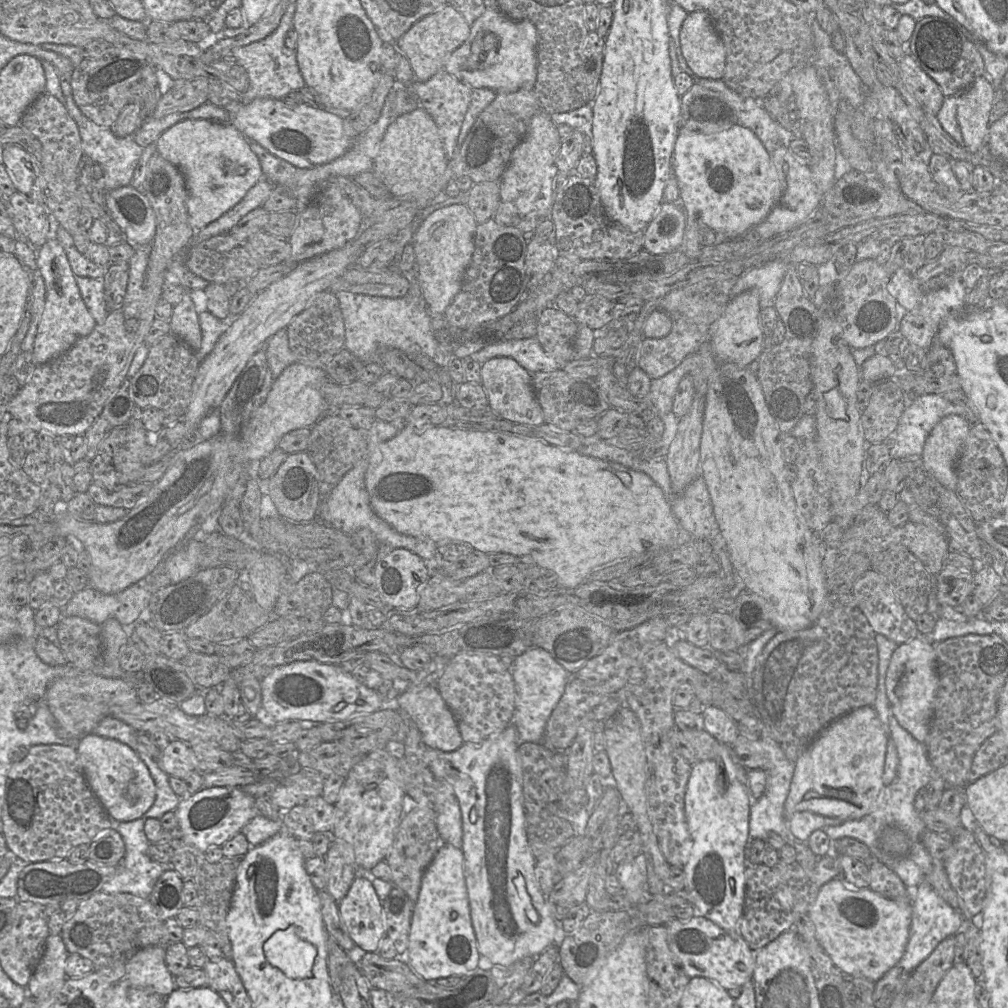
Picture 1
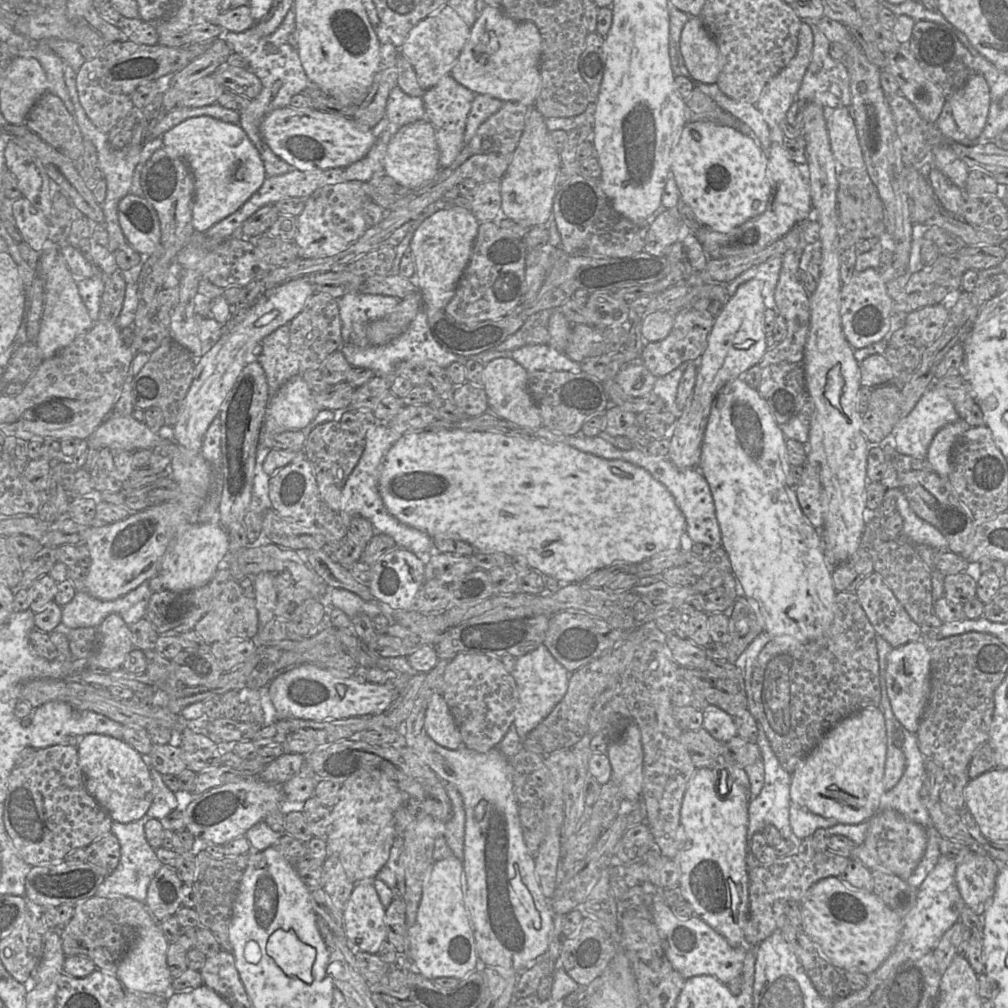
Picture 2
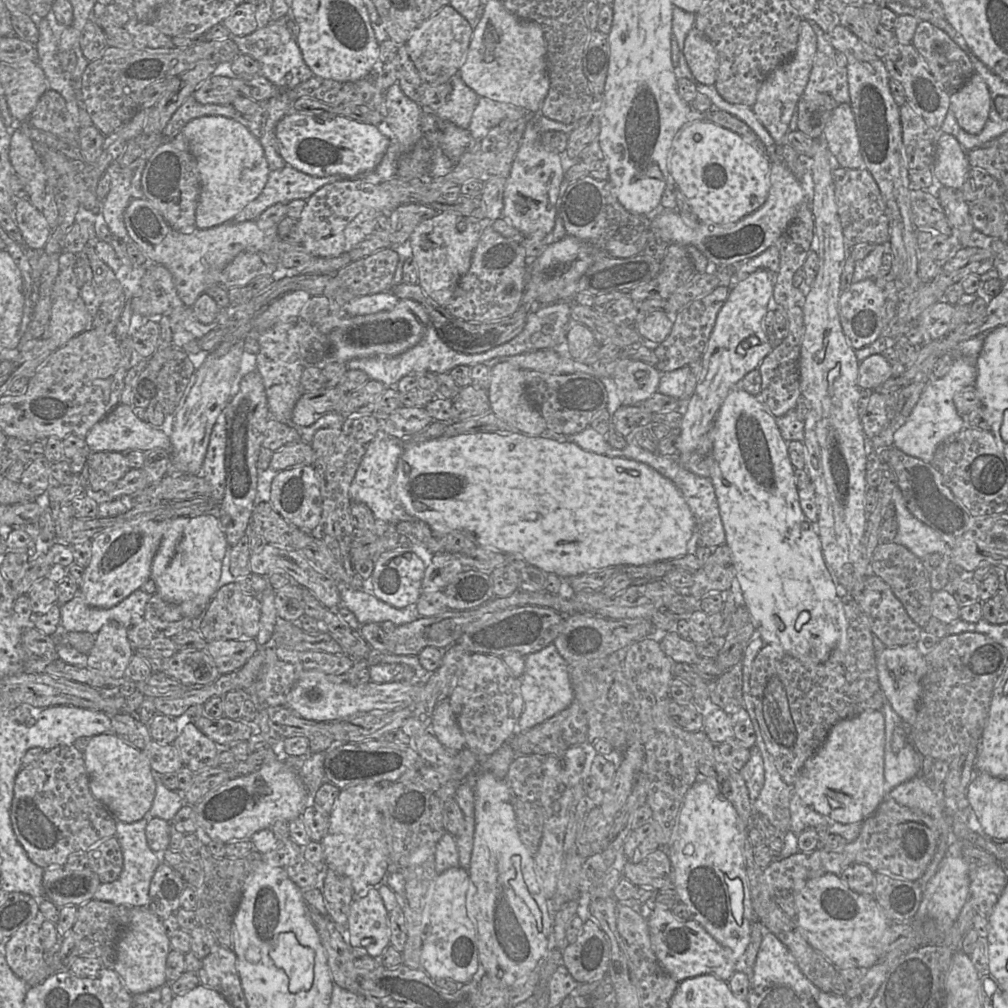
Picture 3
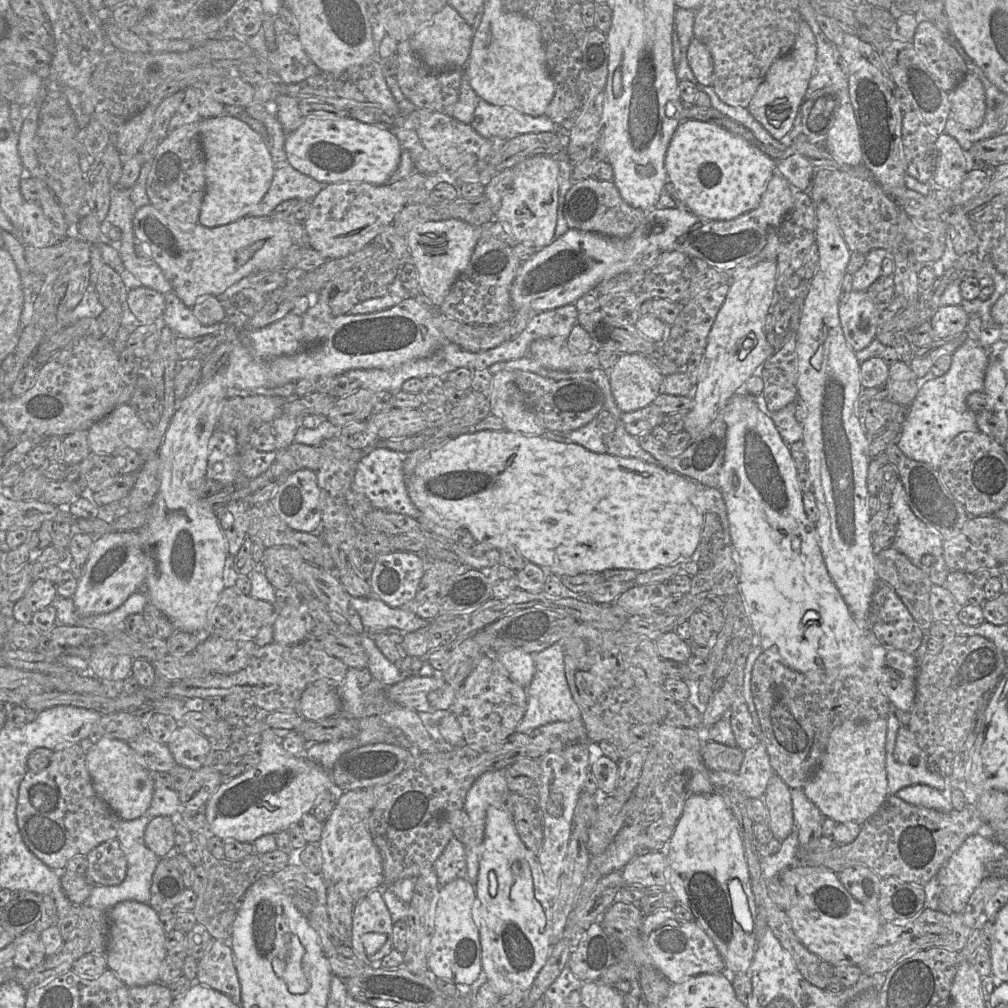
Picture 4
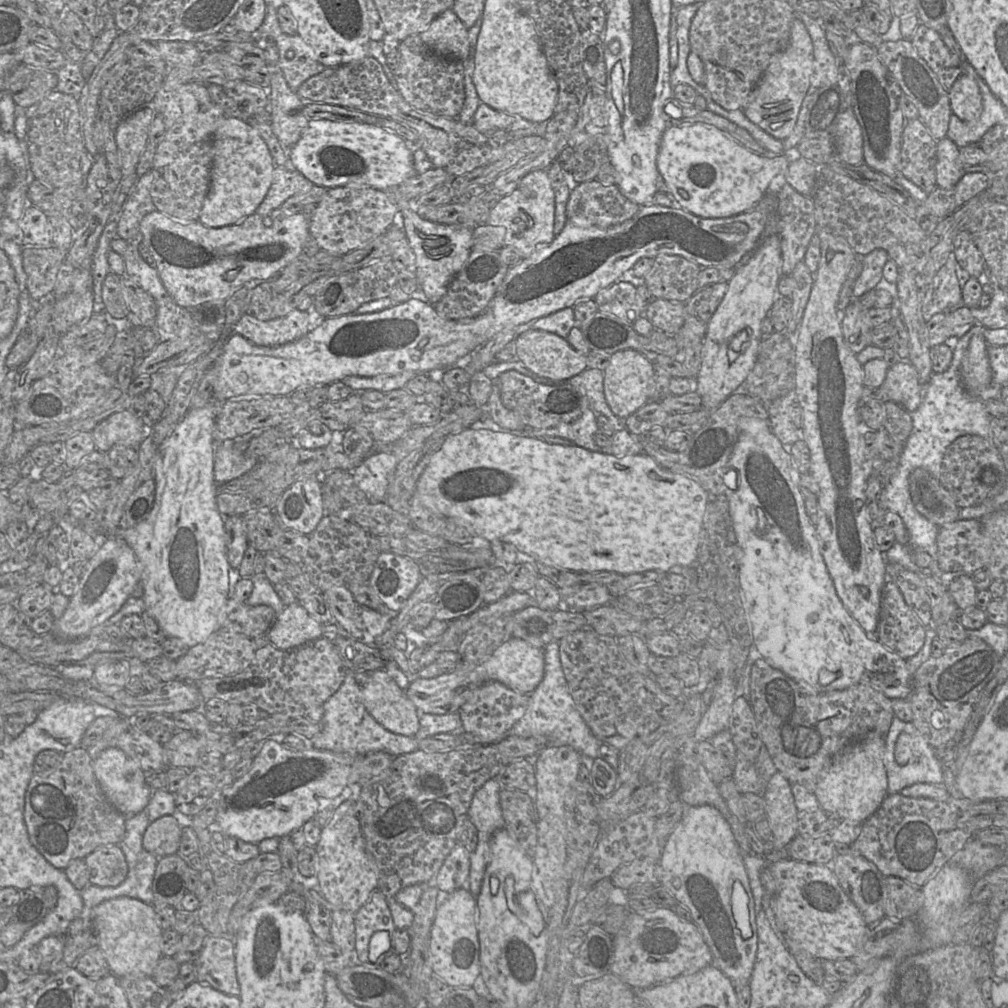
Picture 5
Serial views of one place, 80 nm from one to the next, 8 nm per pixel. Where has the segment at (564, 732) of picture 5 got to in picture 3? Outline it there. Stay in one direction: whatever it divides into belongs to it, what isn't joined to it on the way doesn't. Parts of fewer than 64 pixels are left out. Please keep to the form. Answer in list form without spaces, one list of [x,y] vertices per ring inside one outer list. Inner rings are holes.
[[[553,643],[525,657],[525,669],[519,678],[523,710],[515,725],[514,734],[526,731],[561,712],[574,700],[568,663]]]

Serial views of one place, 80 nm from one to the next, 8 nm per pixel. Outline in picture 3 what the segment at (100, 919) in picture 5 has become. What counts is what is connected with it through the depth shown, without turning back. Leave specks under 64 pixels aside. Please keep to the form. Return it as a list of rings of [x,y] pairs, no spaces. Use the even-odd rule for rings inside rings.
[[[131,907],[130,922],[115,945],[113,969],[132,995],[145,993],[168,983],[166,959],[170,950],[170,939],[164,930],[162,919],[148,907]]]

